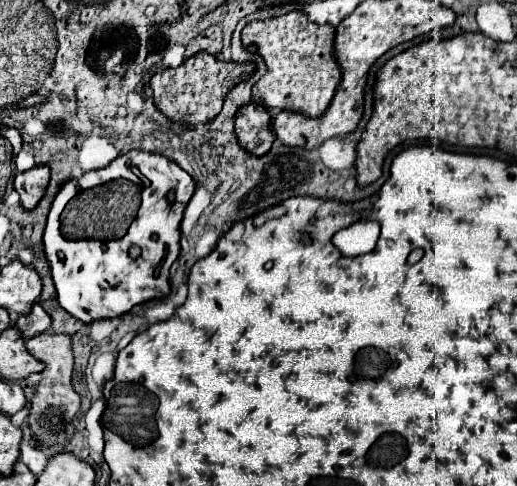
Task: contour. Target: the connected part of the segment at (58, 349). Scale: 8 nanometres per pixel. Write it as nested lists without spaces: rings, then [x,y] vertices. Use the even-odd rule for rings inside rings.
[[[41,332],[29,340],[25,340],[25,348],[29,354],[33,354],[37,360],[45,364],[45,370],[41,372],[41,382],[37,386],[37,394],[31,402],[31,414],[29,414],[29,428],[35,434],[35,438],[43,446],[55,446],[65,444],[73,434],[73,418],[79,412],[81,398],[71,386],[71,372],[73,372],[73,352],[71,352],[71,338],[67,334],[53,334],[53,332]]]

